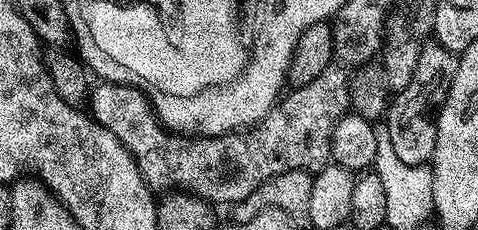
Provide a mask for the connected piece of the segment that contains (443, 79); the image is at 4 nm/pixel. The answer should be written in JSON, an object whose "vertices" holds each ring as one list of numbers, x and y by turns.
{"vertices":[[424,43,421,57,417,61,417,69,413,69,413,81,409,81,409,85,405,85,405,89,401,89,390,100,385,116,385,134,389,141,393,141,393,153,397,153,397,157,401,157,405,165,430,164,437,141,437,129,432,116,443,106,458,64,458,58,439,43]]}

